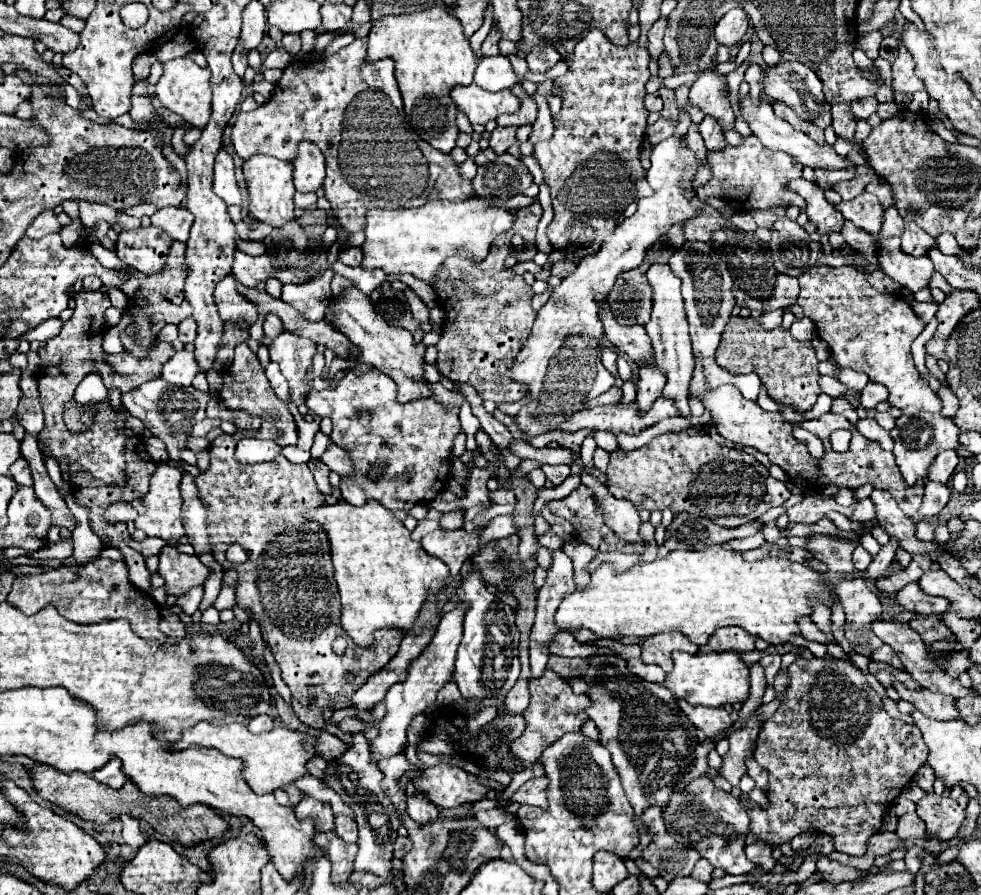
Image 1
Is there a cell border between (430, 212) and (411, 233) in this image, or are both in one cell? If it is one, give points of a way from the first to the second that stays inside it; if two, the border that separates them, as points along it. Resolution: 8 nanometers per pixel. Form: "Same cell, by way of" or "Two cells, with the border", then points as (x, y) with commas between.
Same cell, by way of (418, 220)

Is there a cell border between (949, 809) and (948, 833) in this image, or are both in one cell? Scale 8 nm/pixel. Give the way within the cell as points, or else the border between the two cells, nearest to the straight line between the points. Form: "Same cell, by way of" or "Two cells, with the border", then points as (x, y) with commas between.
Same cell, by way of (946, 821)

